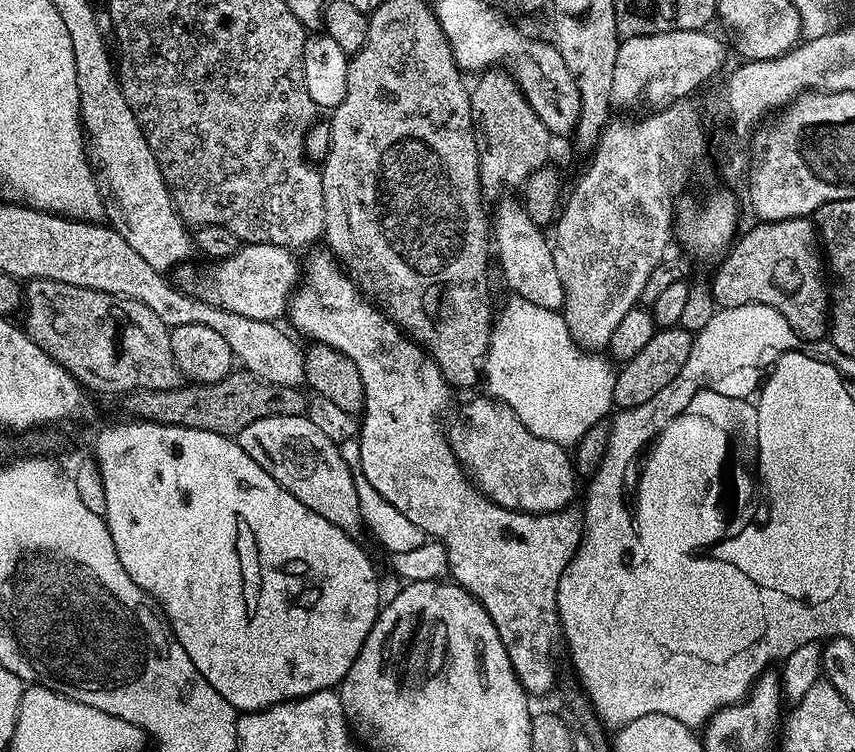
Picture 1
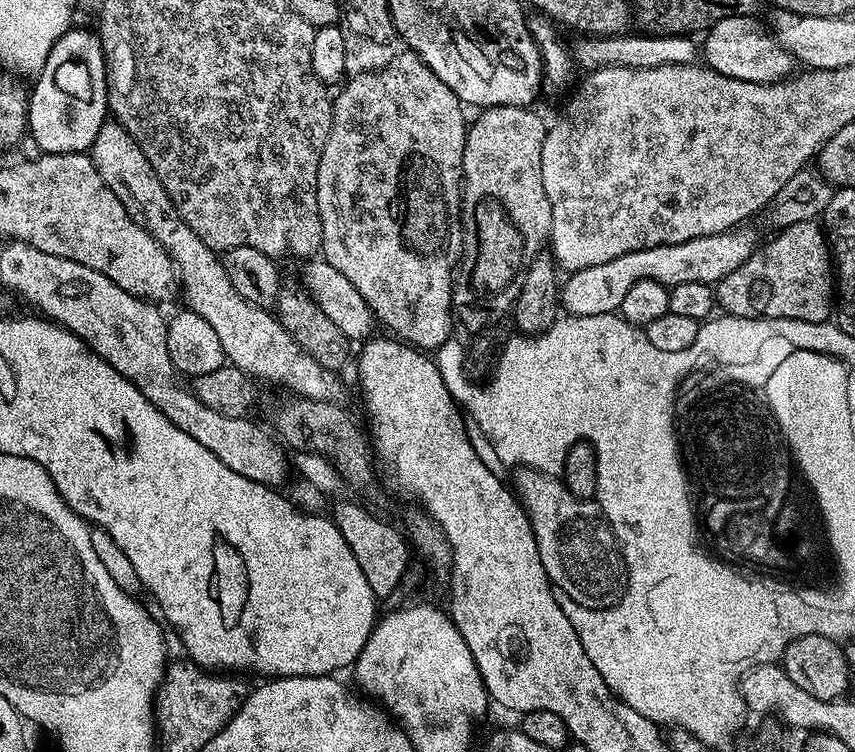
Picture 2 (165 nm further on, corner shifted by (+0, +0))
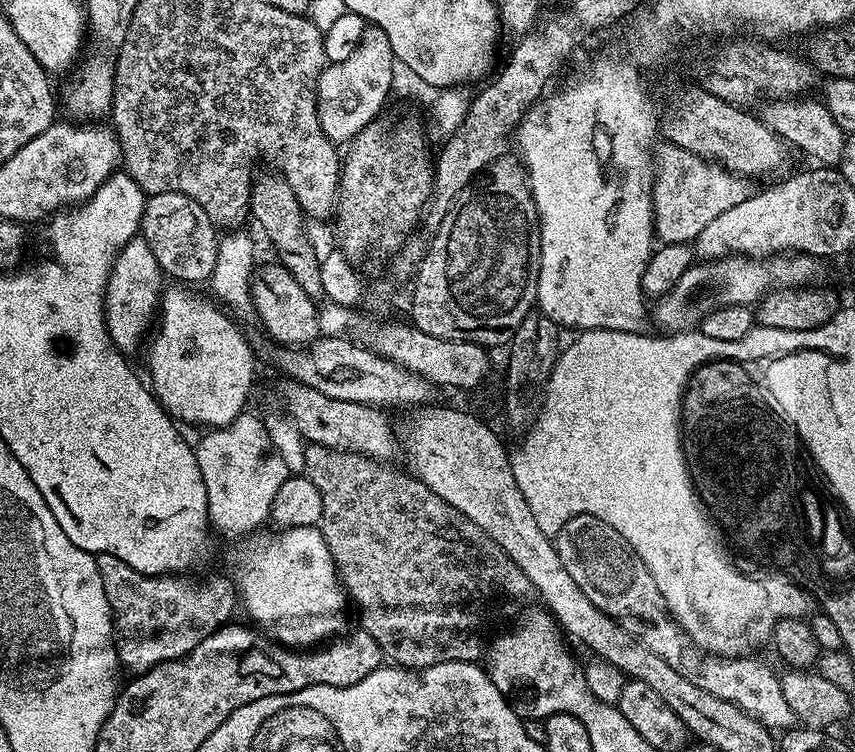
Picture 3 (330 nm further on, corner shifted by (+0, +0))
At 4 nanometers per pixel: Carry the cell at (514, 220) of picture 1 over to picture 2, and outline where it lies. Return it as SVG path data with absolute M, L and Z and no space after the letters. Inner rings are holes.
M737 226L730 232L719 232L677 244L659 244L602 262L602 266L580 268L562 284L562 308L570 316L619 313L626 293L638 282L662 282L669 289L682 282L702 282L715 286L750 258L758 247L758 239L748 226Z

